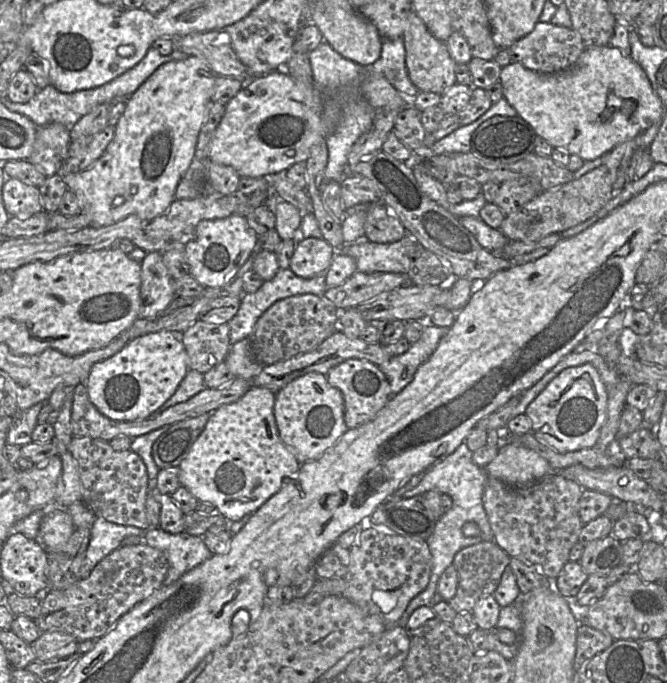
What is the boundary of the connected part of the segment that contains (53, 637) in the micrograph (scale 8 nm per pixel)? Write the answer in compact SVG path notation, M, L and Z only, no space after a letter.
M62 631L42 632L31 646L36 661L54 661L67 658L77 651L79 641Z

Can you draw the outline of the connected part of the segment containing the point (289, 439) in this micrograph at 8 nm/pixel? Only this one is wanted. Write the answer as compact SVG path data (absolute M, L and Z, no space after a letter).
M307 373L286 384L275 394L273 413L282 442L294 452L300 466L319 458L348 430L344 422L343 396L338 389L328 383L326 375L321 373Z

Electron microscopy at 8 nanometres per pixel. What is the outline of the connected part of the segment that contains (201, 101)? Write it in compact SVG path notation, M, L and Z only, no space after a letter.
M191 55L163 64L129 96L115 126L114 137L101 157L87 169L62 177L68 189L78 196L81 213L90 217L92 225L108 226L131 214L153 219L168 210L175 200L176 187L194 156L216 78L203 59Z

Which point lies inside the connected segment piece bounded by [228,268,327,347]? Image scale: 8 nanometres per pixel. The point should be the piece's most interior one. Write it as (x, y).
(285, 283)

